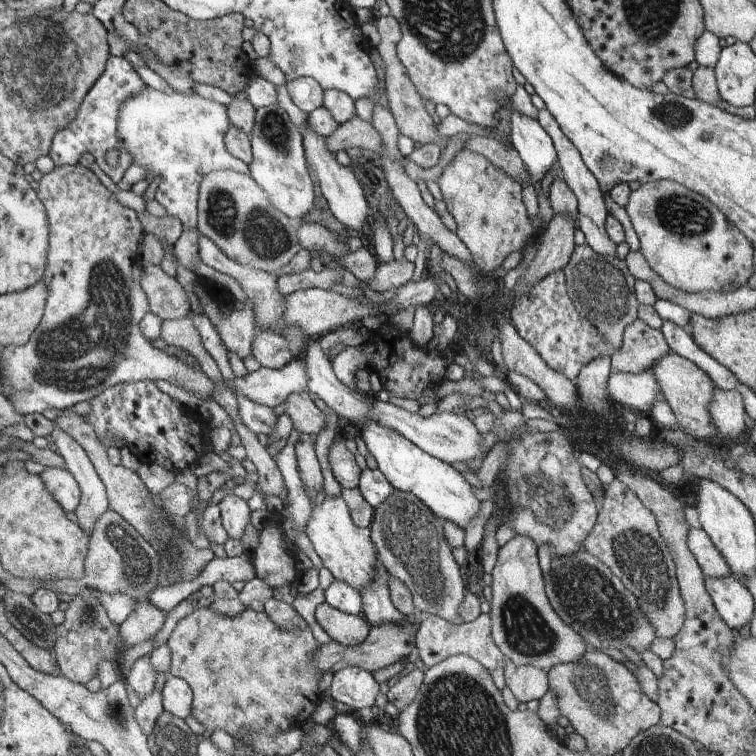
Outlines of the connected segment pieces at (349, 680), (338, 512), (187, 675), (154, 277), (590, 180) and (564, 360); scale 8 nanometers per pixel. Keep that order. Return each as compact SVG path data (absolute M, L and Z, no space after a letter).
M347 667L333 674L330 694L334 701L351 706L356 712L373 708L376 698L385 689L365 669Z
M341 497L326 499L320 506L313 504L313 512L305 534L320 556L323 567L328 568L335 580L348 583L359 592L373 584L377 574L378 555L372 543L370 527L358 527L350 518L348 504Z
M196 608L173 629L167 645L171 650L168 674L180 677L190 685L193 692L191 715L211 733L219 728L244 739L245 743L251 731L277 735L292 729L292 718L299 726L311 721L322 701L322 690L318 690L318 685L323 674L311 664L313 653L320 644L309 627L286 631L276 626L265 612L258 613L250 608L235 617L220 616L210 608Z
M159 265L143 266L140 283L148 296L149 313L156 314L163 322L185 318L192 312L184 288Z
M547 109L540 110L536 120L553 139L554 149L556 150L558 161L560 161L561 165L559 174L562 175L568 188L570 188L570 190L574 192L574 196L576 196L578 210L576 226L584 233L584 236L586 236L586 244L600 255L615 256L617 254L617 245L608 237L606 232L605 223L609 213L606 209L603 194L601 193L596 178L588 171L588 168L584 165L582 156L570 143L570 140L562 133L556 120Z
M563 270L548 274L534 284L528 294L518 296L507 314L511 315L510 322L520 338L526 340L552 370L562 372L568 380L576 381L580 370L594 358L611 354L606 338L576 311L567 292Z

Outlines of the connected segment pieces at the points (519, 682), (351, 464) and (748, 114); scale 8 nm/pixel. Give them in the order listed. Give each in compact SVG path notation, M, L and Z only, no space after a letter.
M508 662L504 675L505 686L514 694L518 703L539 702L549 692L547 672L534 666Z
M340 436L330 446L328 462L334 478L340 483L342 489L357 487L362 471L356 463L354 454L346 448L345 440Z
M699 66L693 72L693 78L691 79L691 88L694 92L694 98L698 101L707 103L708 105L717 107L730 114L738 114L738 117L755 118L754 108L750 105L750 108L744 108L744 110L736 110L736 108L730 108L730 106L724 106L722 104L721 97L717 88L715 73L712 68Z

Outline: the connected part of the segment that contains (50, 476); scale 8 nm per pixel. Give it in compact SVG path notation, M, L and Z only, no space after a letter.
M47 467L39 476L45 483L46 490L50 491L65 512L75 510L81 492L74 476L67 469Z

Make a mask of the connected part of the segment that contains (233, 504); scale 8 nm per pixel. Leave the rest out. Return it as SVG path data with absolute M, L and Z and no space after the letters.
M228 493L223 496L219 503L221 510L221 523L226 532L232 538L240 539L251 520L251 511L247 502L243 499Z

